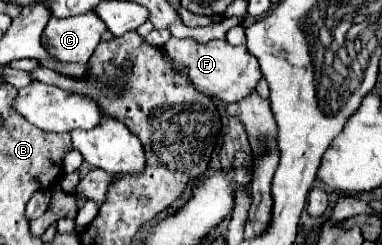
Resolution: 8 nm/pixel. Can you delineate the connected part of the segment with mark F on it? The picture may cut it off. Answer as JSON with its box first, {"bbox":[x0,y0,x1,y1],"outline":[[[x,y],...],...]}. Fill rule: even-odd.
{"bbox":[162,37,262,103],"outline":[[[170,37],[162,47],[162,55],[170,59],[172,69],[180,71],[182,75],[188,77],[188,81],[200,91],[202,95],[226,101],[226,103],[236,103],[244,99],[250,91],[256,89],[256,83],[262,77],[258,61],[248,53],[244,45],[228,45],[226,41],[208,41],[208,43],[198,43],[196,39],[176,39]]]}

